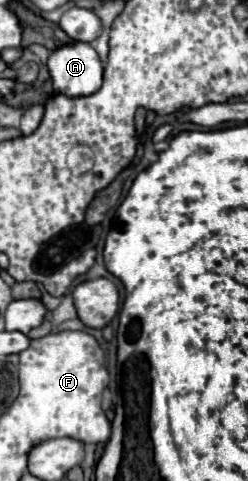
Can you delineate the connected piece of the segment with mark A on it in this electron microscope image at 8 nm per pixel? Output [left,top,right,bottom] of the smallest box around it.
[47,42,103,96]

